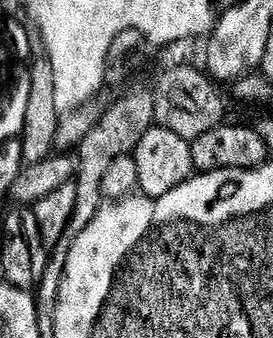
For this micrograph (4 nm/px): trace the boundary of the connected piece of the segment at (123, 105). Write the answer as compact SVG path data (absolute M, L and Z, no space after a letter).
M132 88L125 96L120 96L108 109L99 113L96 125L86 134L78 146L78 167L74 177L78 202L74 202L74 214L66 226L65 235L75 238L86 230L88 222L99 214L102 207L102 177L114 158L131 156L135 153L142 134L146 134L155 125L153 89Z

